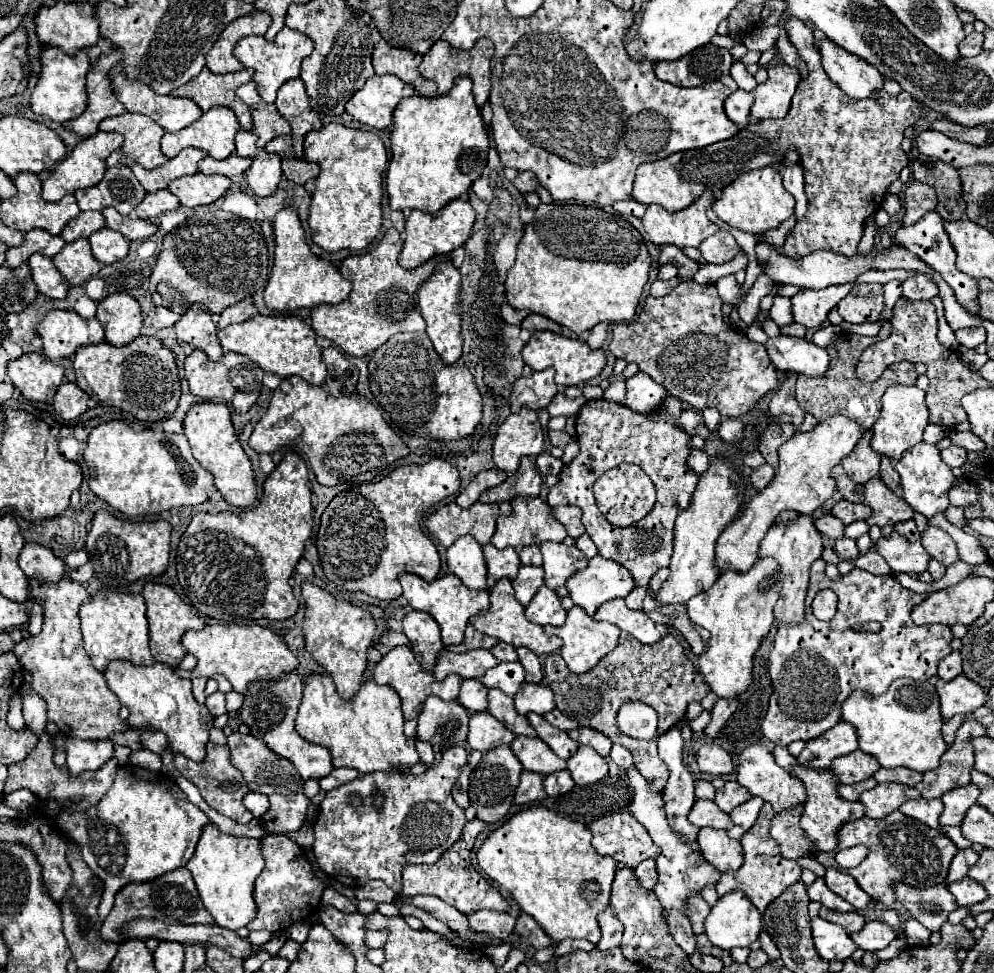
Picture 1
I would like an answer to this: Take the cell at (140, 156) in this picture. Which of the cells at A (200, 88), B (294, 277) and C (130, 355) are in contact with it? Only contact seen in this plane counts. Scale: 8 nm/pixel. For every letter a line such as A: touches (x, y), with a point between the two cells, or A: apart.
A: apart
B: apart
C: apart

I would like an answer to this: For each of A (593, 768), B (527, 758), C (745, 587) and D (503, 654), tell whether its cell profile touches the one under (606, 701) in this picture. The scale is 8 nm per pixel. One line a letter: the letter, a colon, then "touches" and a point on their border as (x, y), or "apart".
A: apart
B: apart
C: touches (703, 678)
D: apart

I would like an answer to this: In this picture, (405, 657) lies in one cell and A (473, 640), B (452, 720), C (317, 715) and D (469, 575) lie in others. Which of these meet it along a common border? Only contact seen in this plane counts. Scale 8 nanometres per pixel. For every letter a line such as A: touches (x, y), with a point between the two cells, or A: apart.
A: apart
B: touches (436, 697)
C: touches (396, 693)
D: apart

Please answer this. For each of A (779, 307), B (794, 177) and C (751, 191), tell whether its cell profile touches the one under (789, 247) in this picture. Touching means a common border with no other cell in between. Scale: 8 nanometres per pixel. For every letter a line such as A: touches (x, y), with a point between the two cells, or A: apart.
A: apart
B: touches (804, 191)
C: touches (744, 173)

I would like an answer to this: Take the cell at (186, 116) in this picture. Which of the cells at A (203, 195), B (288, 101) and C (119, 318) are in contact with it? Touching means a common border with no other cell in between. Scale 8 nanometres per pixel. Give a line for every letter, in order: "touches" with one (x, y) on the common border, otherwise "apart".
A: apart
B: apart
C: apart

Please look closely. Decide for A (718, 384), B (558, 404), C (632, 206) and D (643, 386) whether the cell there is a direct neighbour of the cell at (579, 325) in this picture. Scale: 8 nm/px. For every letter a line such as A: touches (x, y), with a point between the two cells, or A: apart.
A: touches (625, 321)
B: apart
C: touches (616, 212)
D: apart

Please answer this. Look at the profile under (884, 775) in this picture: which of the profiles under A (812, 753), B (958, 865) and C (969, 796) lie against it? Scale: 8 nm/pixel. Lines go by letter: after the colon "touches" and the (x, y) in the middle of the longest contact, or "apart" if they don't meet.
A: apart
B: apart
C: apart

